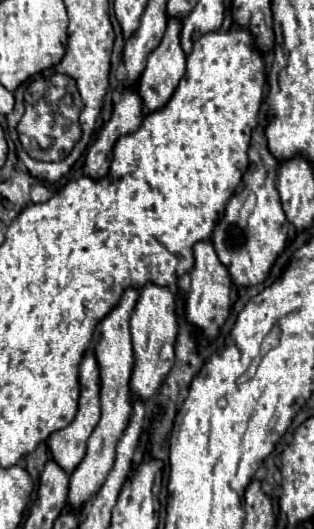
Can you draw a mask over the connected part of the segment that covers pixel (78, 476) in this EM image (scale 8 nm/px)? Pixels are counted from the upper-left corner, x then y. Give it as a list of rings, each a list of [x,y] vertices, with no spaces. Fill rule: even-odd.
[[[128,287],[118,301],[118,305],[96,325],[94,339],[92,339],[92,351],[100,365],[100,401],[102,401],[102,417],[98,425],[94,427],[86,455],[80,461],[80,465],[70,475],[70,493],[68,493],[68,507],[70,509],[82,509],[84,503],[102,487],[102,481],[106,481],[108,471],[114,465],[114,451],[116,443],[122,437],[122,431],[128,425],[130,413],[132,413],[132,393],[130,393],[130,375],[134,365],[134,353],[132,353],[132,337],[130,337],[130,313],[134,311],[138,299],[138,289]]]

